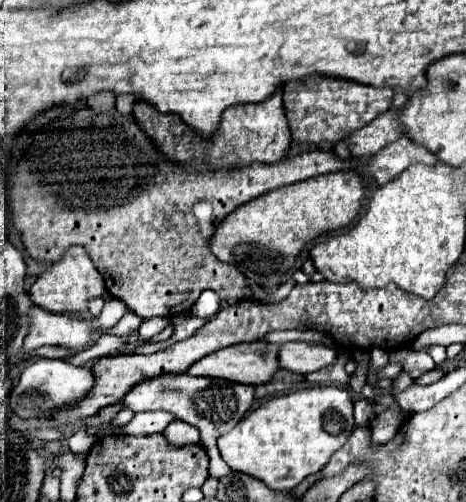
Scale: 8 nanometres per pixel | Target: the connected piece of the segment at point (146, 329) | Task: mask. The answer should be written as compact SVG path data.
M151 317L151 321L143 321L139 327L141 341L149 341L159 335L169 325L169 317Z

